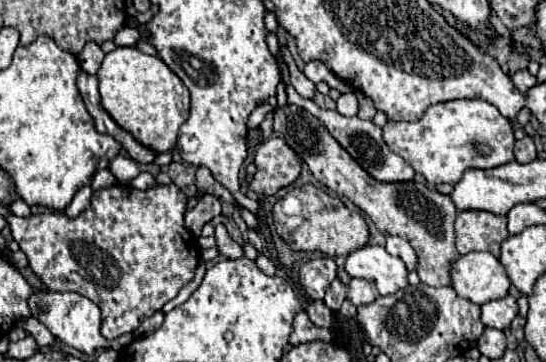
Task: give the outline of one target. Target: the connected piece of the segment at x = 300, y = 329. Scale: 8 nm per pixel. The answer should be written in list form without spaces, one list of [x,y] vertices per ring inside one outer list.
[[[305,311],[295,315],[293,321],[293,333],[291,333],[291,345],[299,345],[299,343],[311,343],[311,341],[325,341],[325,343],[333,343],[333,333],[327,327],[317,327],[311,323],[311,319],[307,317]]]

